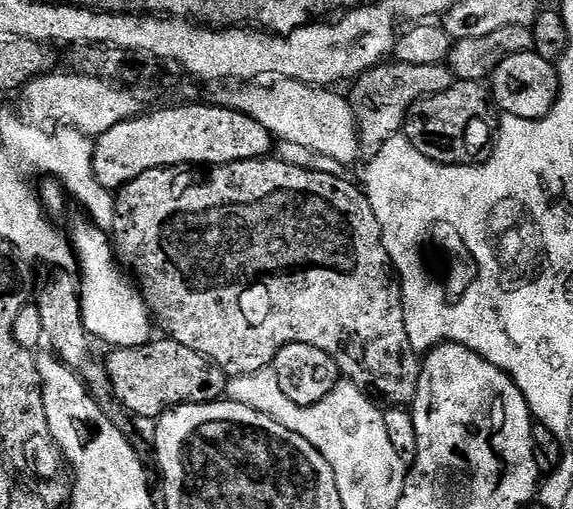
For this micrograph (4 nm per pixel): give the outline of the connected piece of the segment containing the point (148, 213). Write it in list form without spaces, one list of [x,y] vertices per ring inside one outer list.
[[[275,158],[246,159],[218,165],[158,167],[149,169],[149,173],[141,173],[141,177],[120,187],[114,196],[115,220],[110,230],[113,232],[113,246],[118,262],[133,276],[154,322],[158,326],[160,323],[167,330],[164,331],[166,338],[201,353],[217,364],[224,375],[256,375],[274,364],[277,353],[285,349],[285,345],[313,345],[313,349],[321,349],[329,353],[329,357],[333,357],[344,380],[360,389],[371,387],[370,394],[376,400],[384,399],[391,407],[406,408],[415,401],[421,355],[411,347],[409,333],[405,329],[403,296],[399,293],[396,276],[389,273],[381,225],[377,225],[377,213],[373,213],[373,205],[369,205],[366,191],[362,186],[355,184],[354,187],[349,180],[342,179],[339,175],[330,175],[327,169],[311,171],[308,168],[298,168],[294,161],[286,163],[283,159]]]

